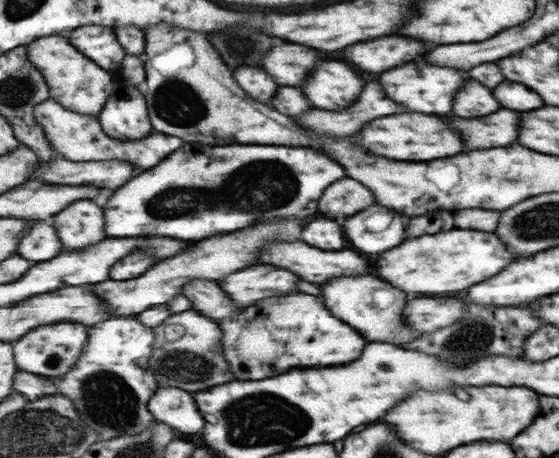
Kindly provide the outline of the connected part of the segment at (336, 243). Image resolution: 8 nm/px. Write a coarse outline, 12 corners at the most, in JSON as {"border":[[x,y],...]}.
{"border":[[334,220],[310,222],[302,240],[322,250],[348,246]]}

